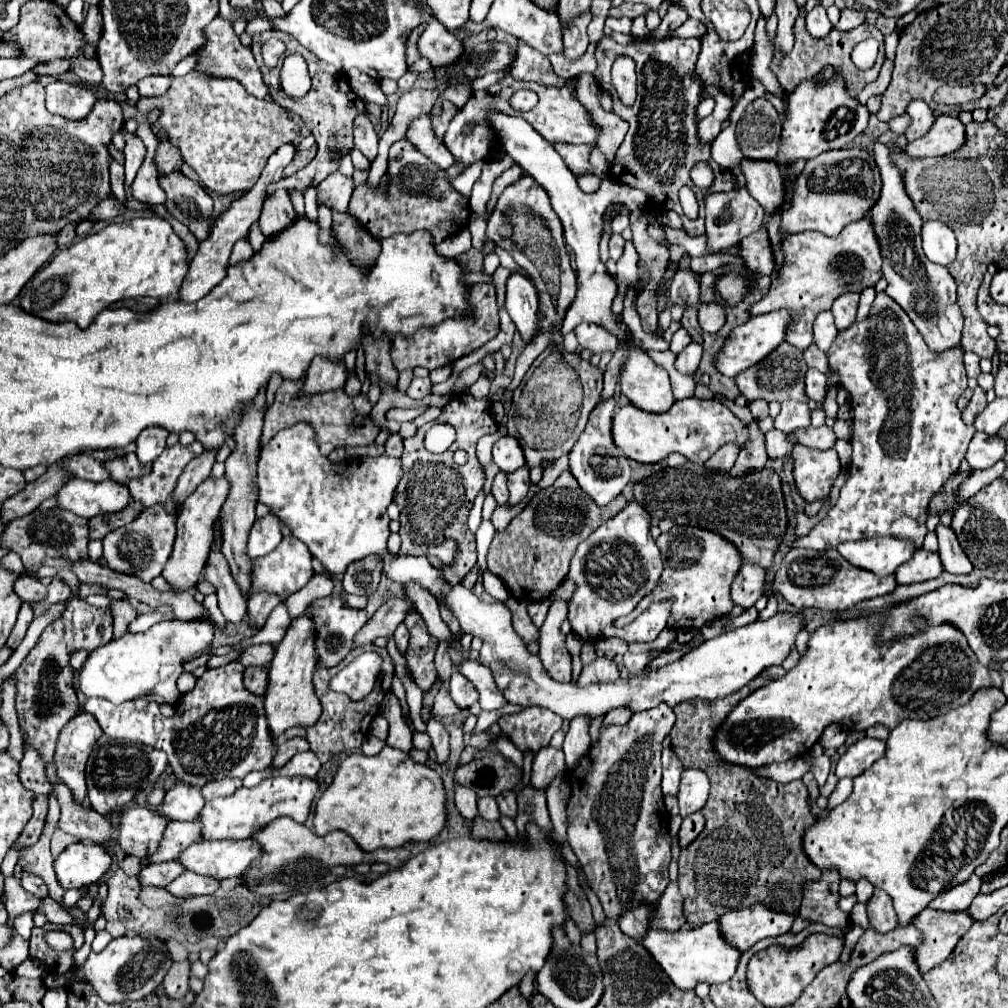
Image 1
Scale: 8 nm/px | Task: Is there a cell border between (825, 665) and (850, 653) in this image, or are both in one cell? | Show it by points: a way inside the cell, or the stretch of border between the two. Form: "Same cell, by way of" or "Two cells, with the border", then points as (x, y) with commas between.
Same cell, by way of (844, 649)

